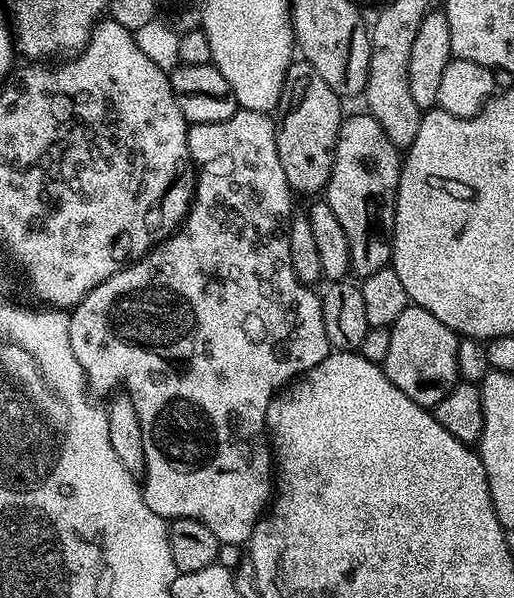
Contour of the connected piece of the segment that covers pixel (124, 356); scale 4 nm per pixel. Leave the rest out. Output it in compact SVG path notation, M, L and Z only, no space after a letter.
M239 108L232 116L225 118L225 122L205 122L204 124L190 125L187 130L187 145L189 146L189 154L195 174L195 194L191 197L191 207L188 208L187 215L182 217L177 230L172 231L166 240L156 244L147 255L136 260L134 264L128 264L119 272L114 272L112 276L105 278L105 282L101 282L93 290L89 290L89 294L84 300L75 305L69 312L71 317L69 322L69 346L73 346L73 355L77 358L77 362L81 364L81 370L87 379L88 389L92 393L107 392L106 394L111 394L118 389L115 388L118 384L124 384L127 387L124 388L125 394L133 402L133 410L137 412L137 418L141 424L141 442L145 446L145 466L147 470L142 477L141 487L143 501L149 506L149 510L153 510L153 514L162 516L168 522L173 520L196 520L204 524L215 535L220 544L235 543L240 546L246 545L250 541L256 522L259 521L260 516L264 515L265 509L273 496L273 449L265 431L267 407L271 405L271 399L274 398L276 392L290 384L292 380L302 376L303 373L308 372L313 366L320 364L333 351L329 338L325 334L325 318L323 317L323 302L320 293L312 285L304 284L300 280L298 274L293 270L293 262L289 258L287 230L293 219L293 211L291 212L293 193L289 182L285 178L285 170L281 170L281 158L277 158L277 138L275 137L277 124L274 119L272 121L271 119L272 117L266 112L254 112L248 108Z

